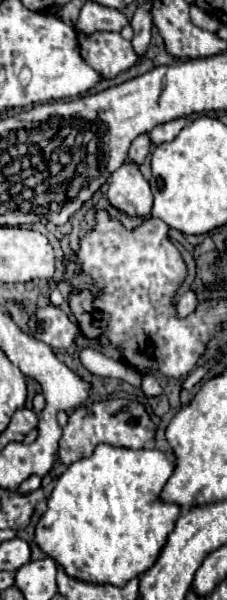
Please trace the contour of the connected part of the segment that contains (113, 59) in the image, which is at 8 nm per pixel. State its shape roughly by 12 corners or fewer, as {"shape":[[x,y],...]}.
{"shape":[[120,33],[80,35],[82,59],[102,79],[140,63]]}

